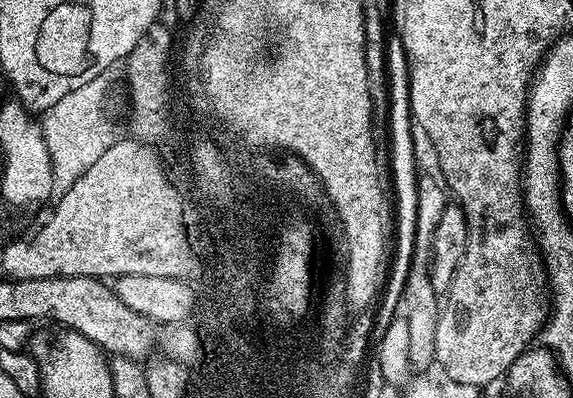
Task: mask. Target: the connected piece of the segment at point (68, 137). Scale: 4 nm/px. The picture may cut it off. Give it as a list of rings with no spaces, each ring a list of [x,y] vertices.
[[[103,79],[90,82],[73,93],[66,94],[66,98],[43,113],[42,120],[46,125],[48,146],[52,154],[52,175],[55,176],[57,185],[70,186],[78,182],[78,178],[82,178],[82,174],[86,174],[86,170],[90,170],[90,166],[94,166],[94,162],[98,162],[98,158],[102,158],[102,154],[106,154],[106,150],[110,150],[110,146],[118,139],[116,128],[108,117],[108,92],[104,89],[104,83]]]

